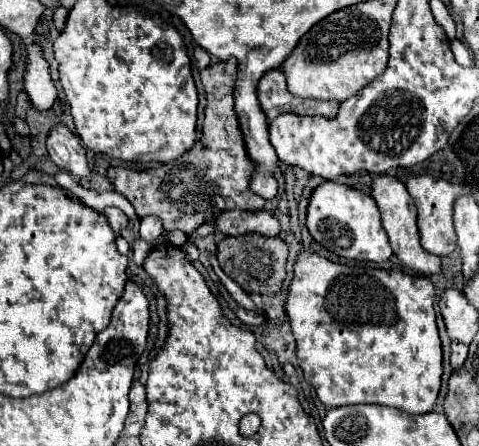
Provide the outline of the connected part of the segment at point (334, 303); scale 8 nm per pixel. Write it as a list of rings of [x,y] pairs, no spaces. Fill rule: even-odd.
[[[303,250],[295,262],[285,314],[297,342],[299,366],[327,408],[383,404],[409,414],[435,408],[443,350],[435,322],[435,288],[427,276],[335,264]]]

